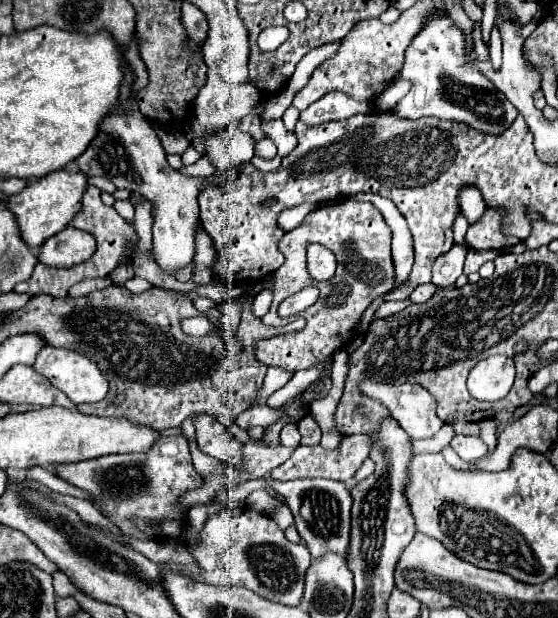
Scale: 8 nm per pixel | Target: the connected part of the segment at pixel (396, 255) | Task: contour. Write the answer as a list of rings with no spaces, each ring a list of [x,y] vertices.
[[[359,193],[353,199],[357,201],[369,201],[373,203],[385,217],[387,225],[393,231],[393,267],[395,267],[395,283],[393,289],[399,287],[409,271],[411,271],[411,259],[413,259],[413,243],[411,243],[411,231],[407,227],[407,221],[399,213],[399,209],[385,197],[371,195],[371,193]]]

